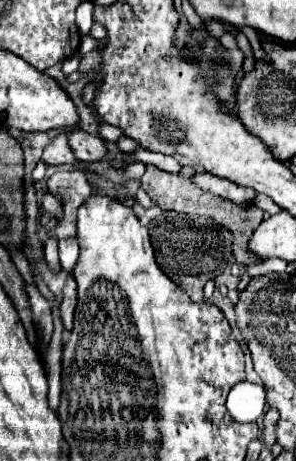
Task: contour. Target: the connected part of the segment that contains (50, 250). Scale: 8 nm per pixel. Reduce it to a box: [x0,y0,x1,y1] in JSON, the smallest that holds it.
[45,236,59,268]

